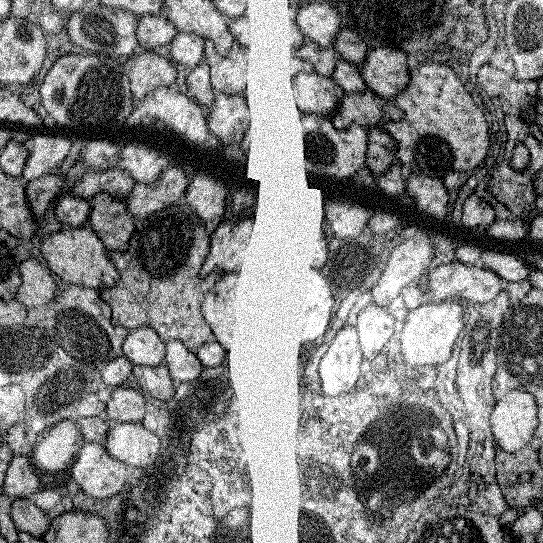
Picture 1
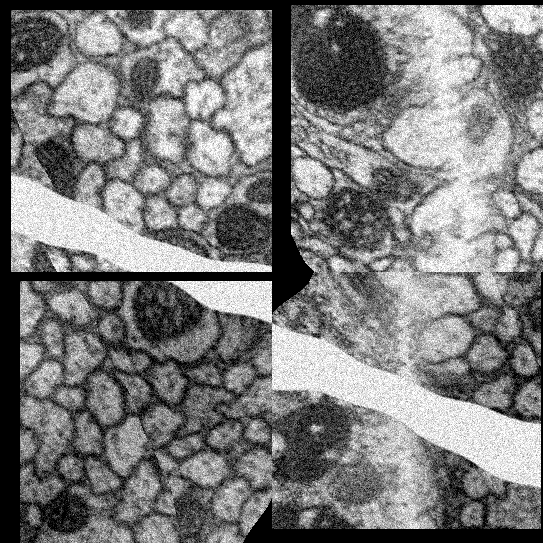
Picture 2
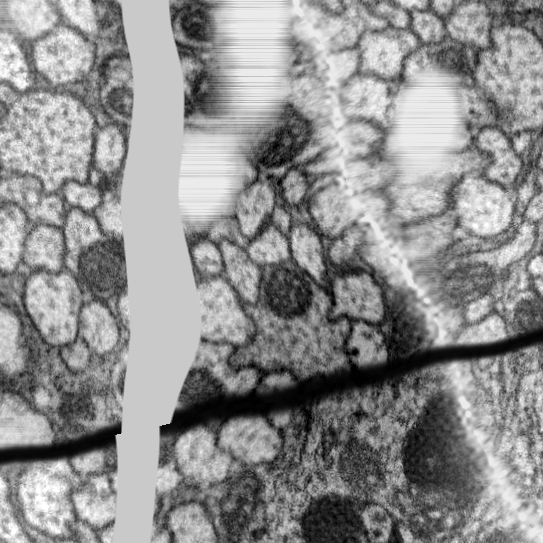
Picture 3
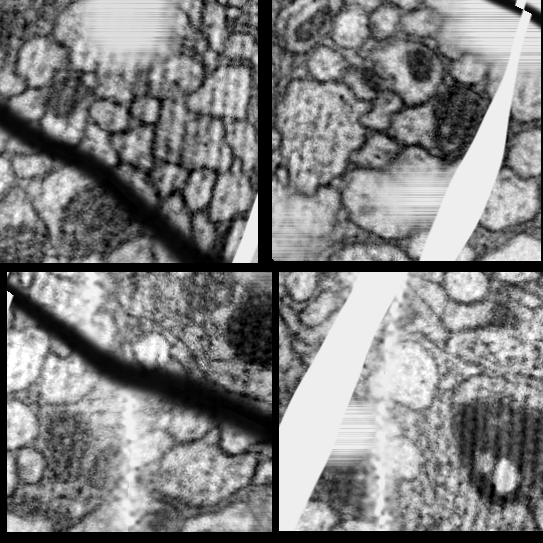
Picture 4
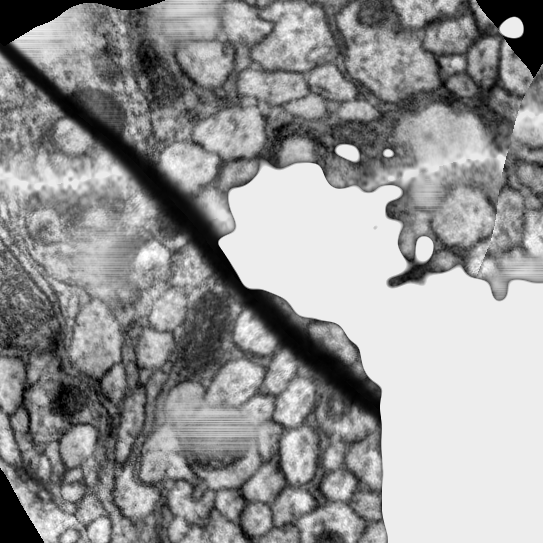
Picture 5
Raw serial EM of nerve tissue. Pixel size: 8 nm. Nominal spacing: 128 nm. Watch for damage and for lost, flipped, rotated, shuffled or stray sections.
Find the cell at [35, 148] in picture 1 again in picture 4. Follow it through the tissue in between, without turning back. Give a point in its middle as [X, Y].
[324, 64]

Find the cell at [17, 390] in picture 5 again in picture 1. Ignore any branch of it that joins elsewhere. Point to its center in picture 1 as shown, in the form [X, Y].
[513, 422]

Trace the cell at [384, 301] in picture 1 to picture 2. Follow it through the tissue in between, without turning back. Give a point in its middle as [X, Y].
[486, 131]

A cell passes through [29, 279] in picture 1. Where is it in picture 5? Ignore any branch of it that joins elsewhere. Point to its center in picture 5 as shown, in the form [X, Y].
[409, 237]

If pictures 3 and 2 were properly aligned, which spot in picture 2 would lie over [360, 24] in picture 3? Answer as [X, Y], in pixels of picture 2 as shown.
[189, 423]

